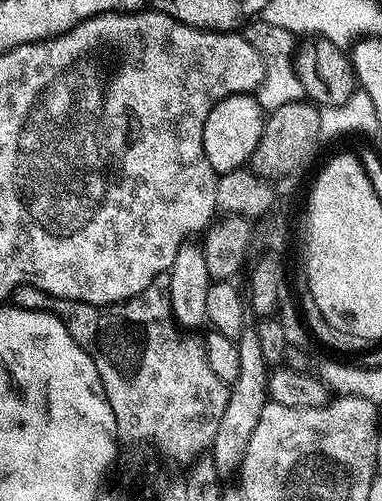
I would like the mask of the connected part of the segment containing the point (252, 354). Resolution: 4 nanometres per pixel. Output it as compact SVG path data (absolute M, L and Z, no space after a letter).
M248 326L242 331L242 337L236 342L239 354L239 376L232 383L228 406L224 406L224 415L220 418L220 427L216 430L216 438L212 438L212 446L208 455L216 462L219 477L226 478L239 471L244 462L244 454L248 454L248 441L252 438L252 430L256 430L256 422L260 422L260 414L268 403L268 365L260 354L257 327Z

